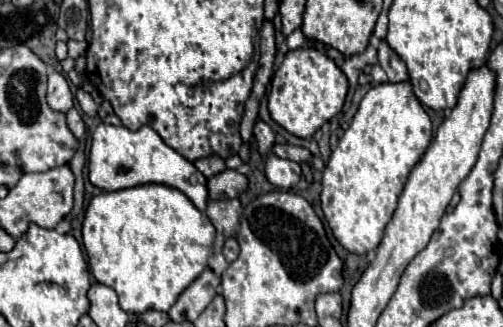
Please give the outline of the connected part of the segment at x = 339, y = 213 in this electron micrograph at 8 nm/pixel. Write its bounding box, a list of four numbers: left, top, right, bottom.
[321,83,433,255]

